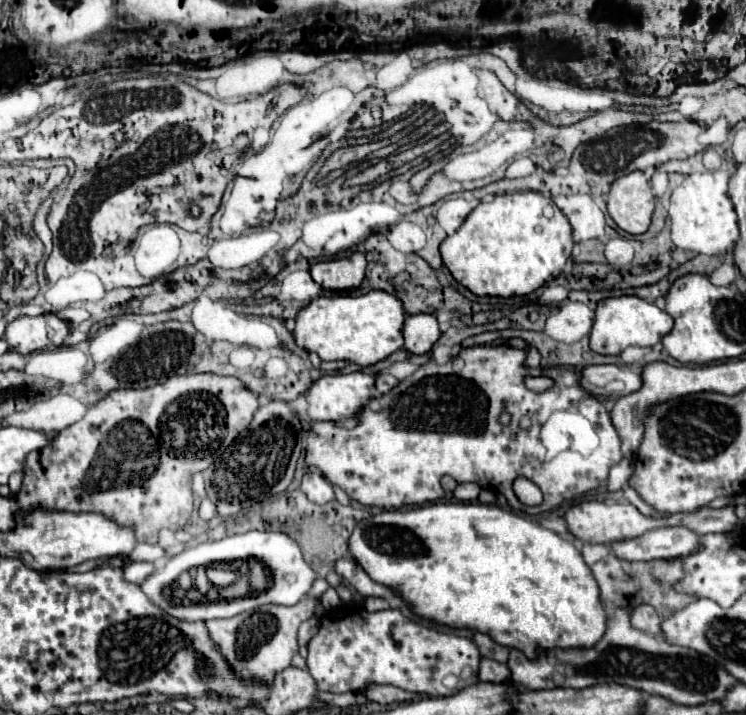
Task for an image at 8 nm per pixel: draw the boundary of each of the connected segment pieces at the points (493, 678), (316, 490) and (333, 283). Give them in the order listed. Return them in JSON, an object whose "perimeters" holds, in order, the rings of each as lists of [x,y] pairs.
{"perimeters":[[[[483,658],[481,666],[479,666],[479,680],[483,682],[505,682],[511,676],[511,670],[507,668],[507,664]]],[[[307,472],[307,474],[303,476],[301,490],[307,494],[309,500],[313,500],[313,502],[317,502],[317,504],[327,504],[327,502],[335,500],[333,488],[331,488],[331,484],[321,476],[321,472]]],[[[355,252],[349,258],[317,262],[311,266],[311,276],[327,290],[351,290],[359,288],[365,278],[367,260],[365,254]]]]}

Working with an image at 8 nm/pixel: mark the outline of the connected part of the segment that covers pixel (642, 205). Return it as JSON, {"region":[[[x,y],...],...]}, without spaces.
{"region":[[[631,172],[611,184],[607,212],[615,224],[629,234],[647,232],[653,216],[655,196],[643,172]]]}

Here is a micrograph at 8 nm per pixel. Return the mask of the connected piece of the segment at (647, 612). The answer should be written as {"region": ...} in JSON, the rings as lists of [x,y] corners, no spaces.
{"region":[[[637,606],[631,610],[631,624],[653,636],[661,636],[661,618],[651,606]]]}

